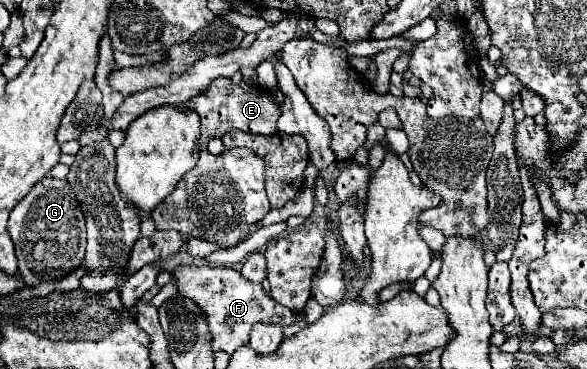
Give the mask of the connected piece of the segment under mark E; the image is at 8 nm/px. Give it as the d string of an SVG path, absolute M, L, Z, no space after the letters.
M217 77L217 81L213 81L213 85L205 93L187 101L183 109L197 111L201 117L201 139L199 139L201 149L207 149L209 139L223 137L233 129L255 135L273 135L277 133L277 117L281 115L279 107L273 103L271 95L265 89L261 89L259 85L249 85L245 81L235 85L227 77Z

